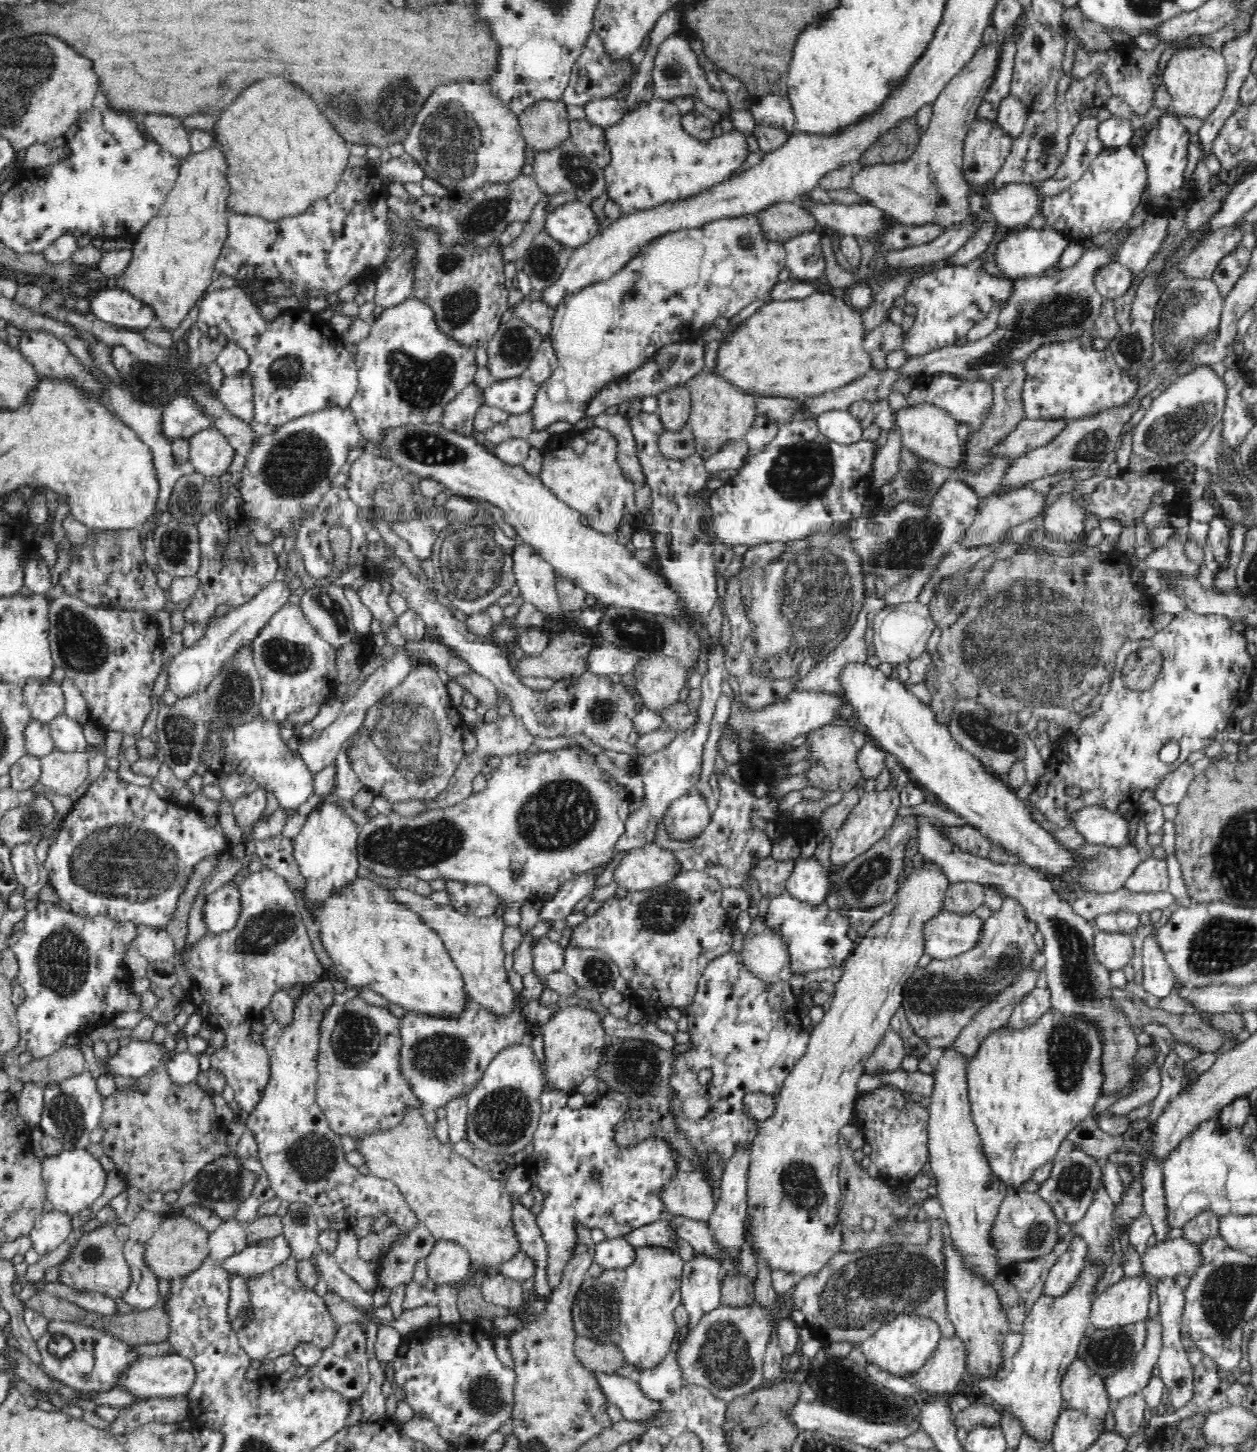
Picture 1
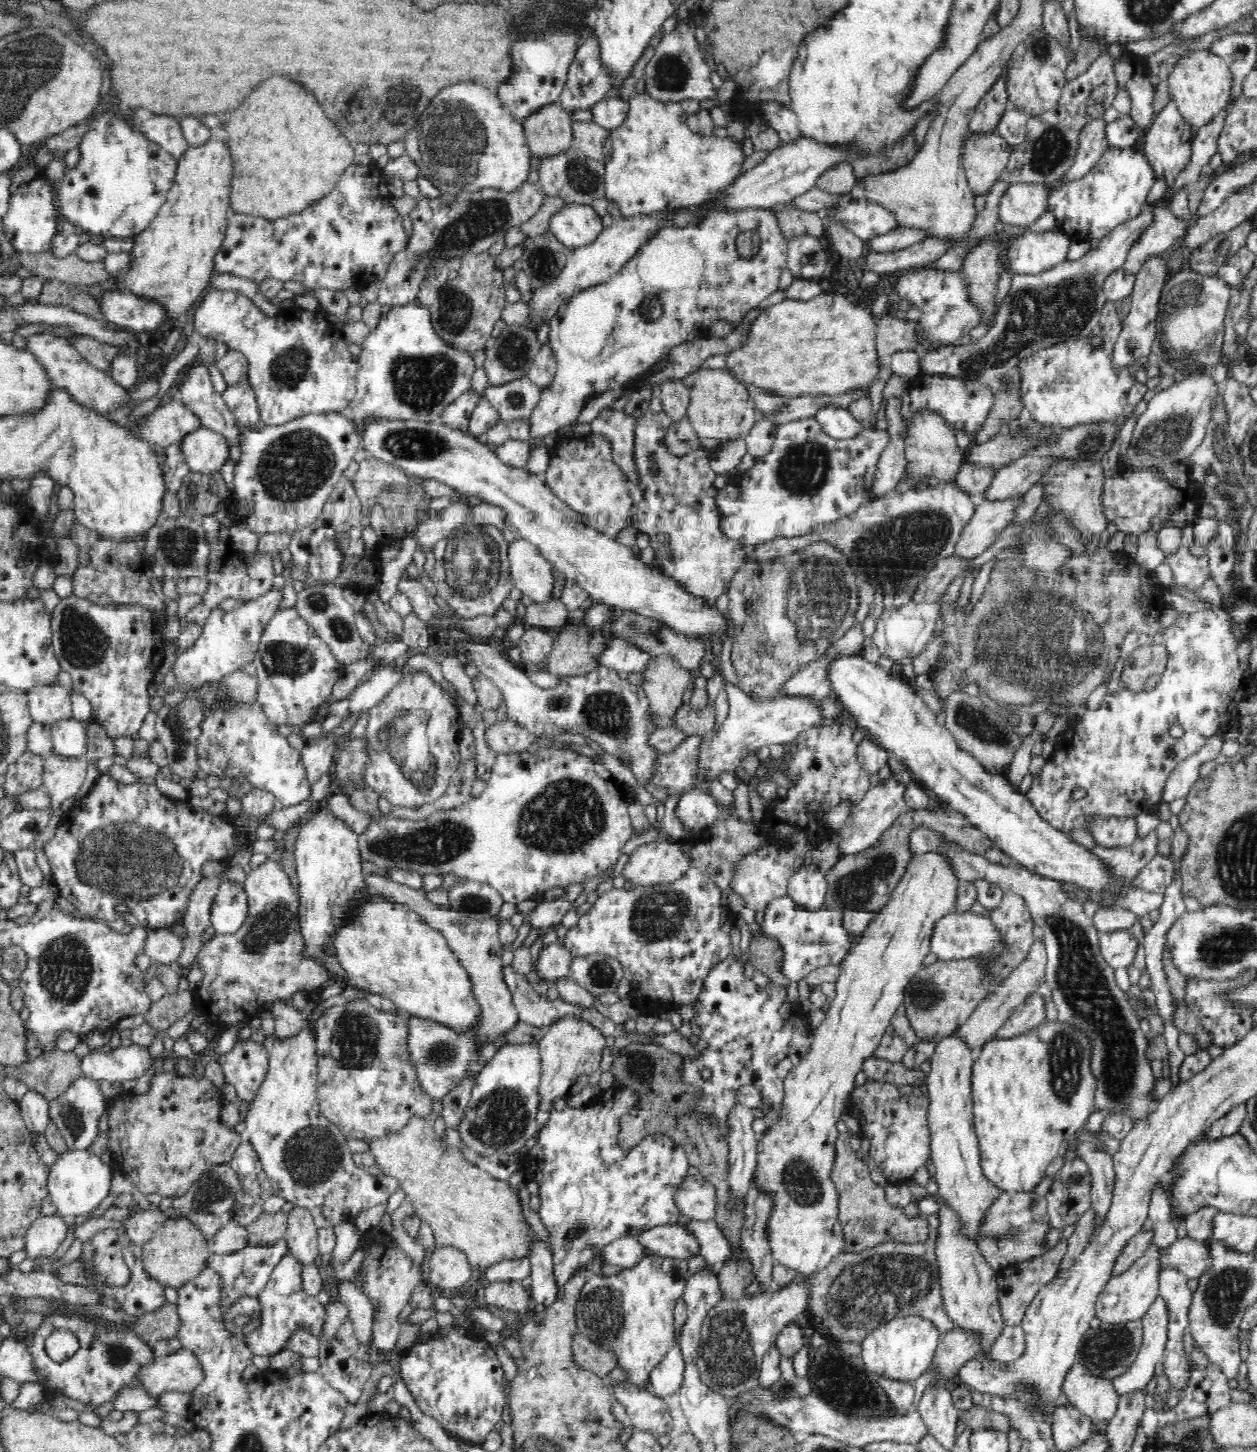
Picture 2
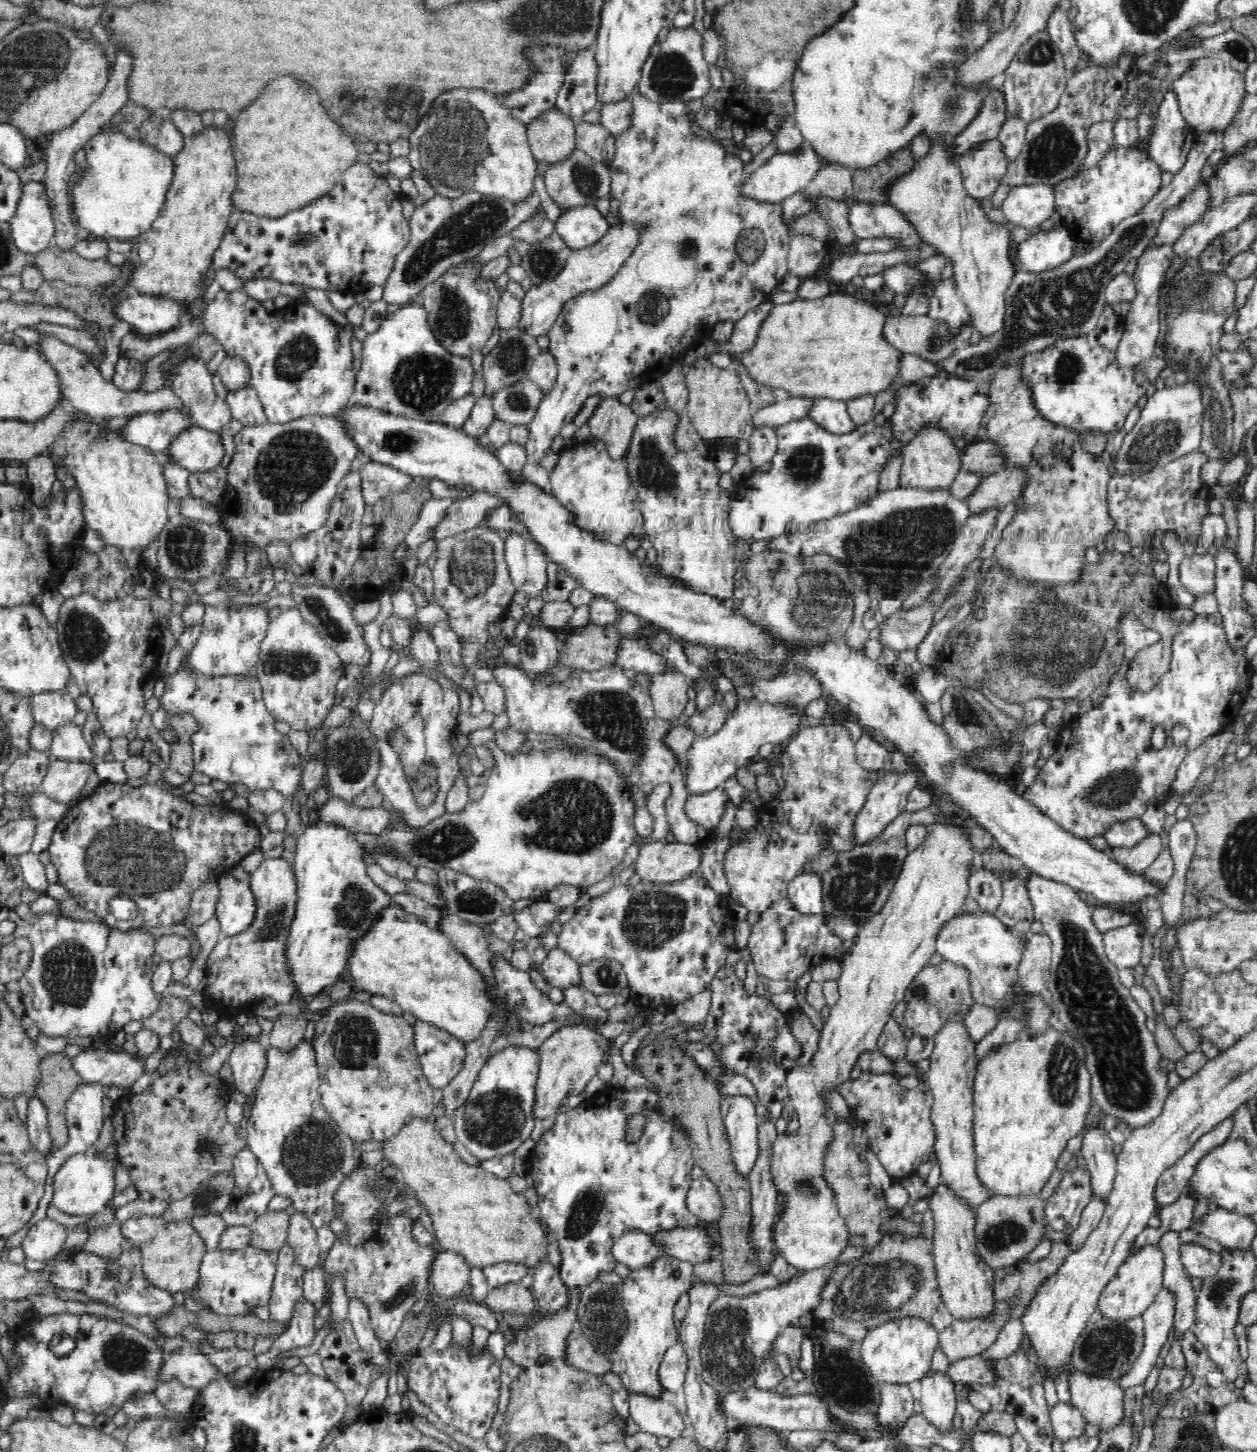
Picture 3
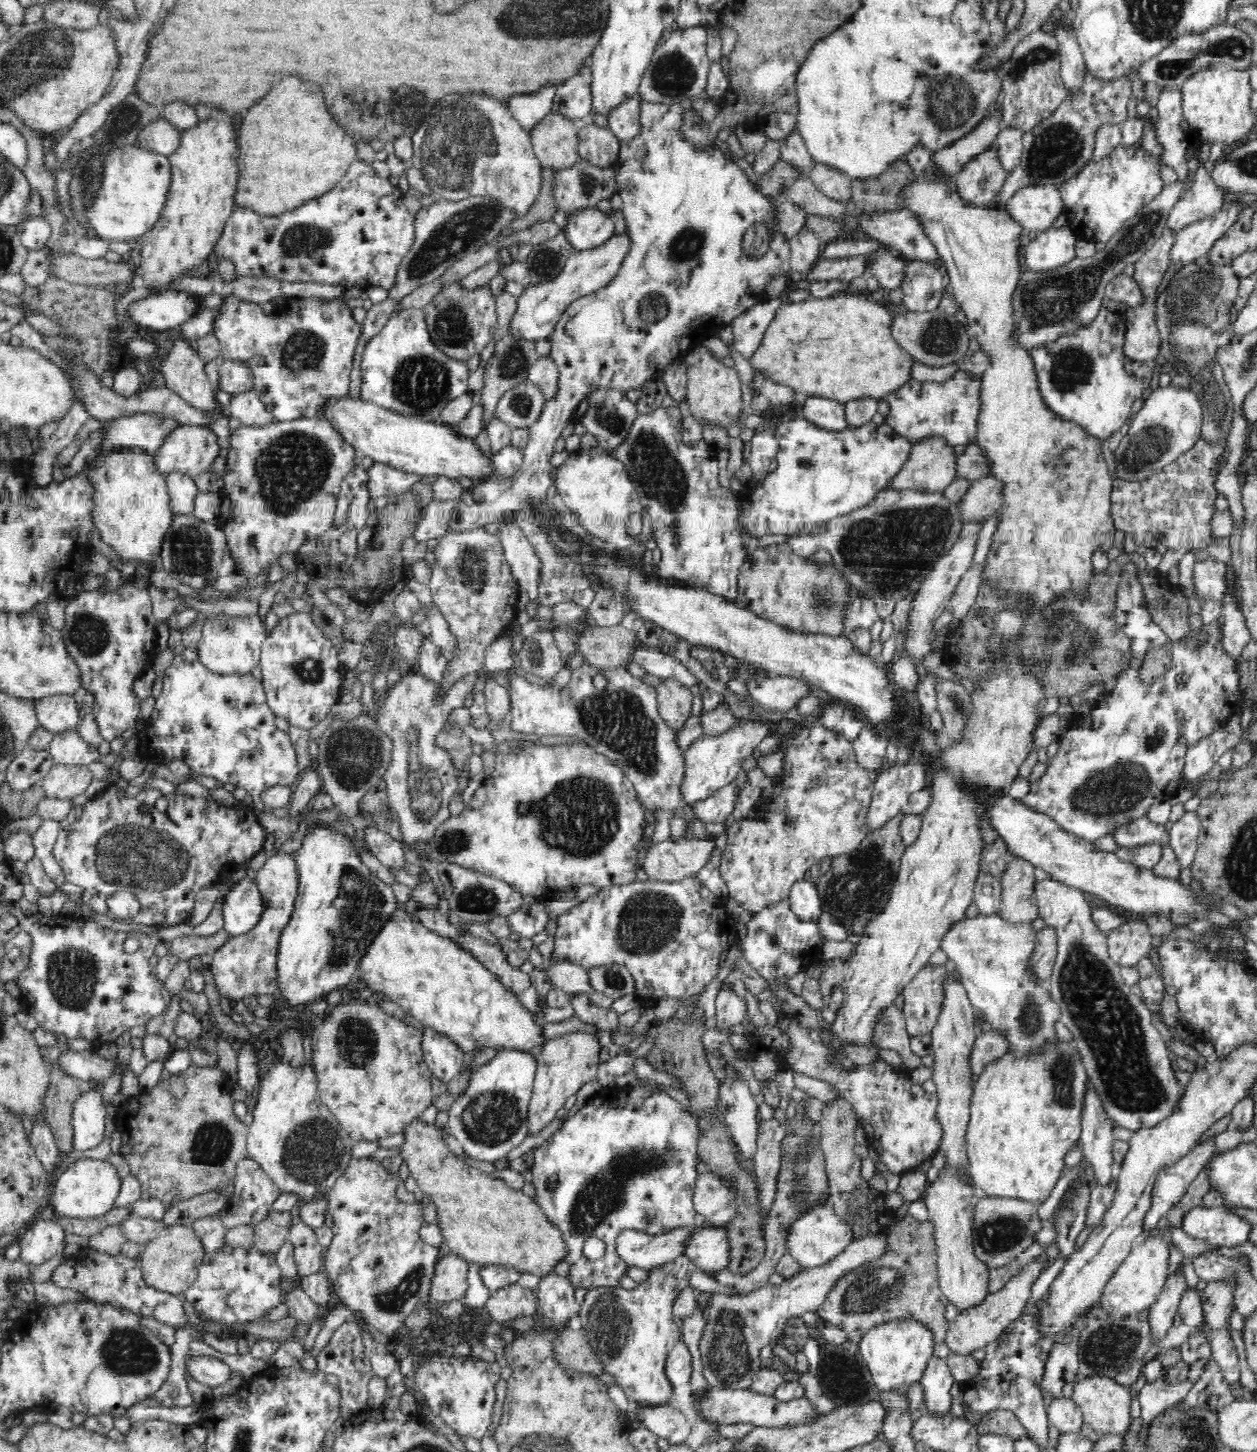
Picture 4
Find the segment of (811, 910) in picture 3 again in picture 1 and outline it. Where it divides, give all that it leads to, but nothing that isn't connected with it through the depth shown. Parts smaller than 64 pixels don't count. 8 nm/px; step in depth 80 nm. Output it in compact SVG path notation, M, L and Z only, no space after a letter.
M815 856L807 859L798 858L794 871L787 881L787 891L796 900L818 907L826 902L829 896L829 872L816 860Z

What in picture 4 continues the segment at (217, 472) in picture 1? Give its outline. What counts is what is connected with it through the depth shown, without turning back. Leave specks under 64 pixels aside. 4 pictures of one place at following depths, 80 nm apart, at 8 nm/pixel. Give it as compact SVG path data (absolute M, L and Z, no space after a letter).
M178 425L156 449L153 463L162 474L179 472L196 477L219 458L216 435L210 429Z

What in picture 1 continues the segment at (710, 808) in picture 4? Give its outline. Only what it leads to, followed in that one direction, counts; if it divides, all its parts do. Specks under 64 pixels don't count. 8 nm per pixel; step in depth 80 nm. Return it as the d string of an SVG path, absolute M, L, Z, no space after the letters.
M692 791L670 804L664 816L664 825L673 840L690 841L700 837L708 826L710 808L704 795Z

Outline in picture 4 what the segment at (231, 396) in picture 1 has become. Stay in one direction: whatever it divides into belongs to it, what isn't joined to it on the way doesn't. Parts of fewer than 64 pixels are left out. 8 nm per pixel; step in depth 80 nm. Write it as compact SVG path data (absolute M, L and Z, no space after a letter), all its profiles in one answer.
M253 388L249 392L232 396L228 408L228 414L238 419L242 426L262 427L275 421L274 413L262 402L260 394Z

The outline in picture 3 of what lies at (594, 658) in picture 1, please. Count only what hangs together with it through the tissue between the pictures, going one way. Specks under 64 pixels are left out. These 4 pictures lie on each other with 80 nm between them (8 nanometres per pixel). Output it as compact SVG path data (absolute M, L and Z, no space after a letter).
M624 638L620 642L620 652L618 652L618 662L620 668L634 669L642 674L664 674L672 665L668 663L666 657L651 651L650 646L644 640Z

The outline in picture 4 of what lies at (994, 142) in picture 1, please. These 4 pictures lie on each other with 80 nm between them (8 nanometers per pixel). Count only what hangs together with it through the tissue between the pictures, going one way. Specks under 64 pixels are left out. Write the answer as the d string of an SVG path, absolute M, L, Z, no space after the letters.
M989 150L972 160L955 176L958 196L974 208L993 209L1006 180L1006 174L998 163L998 152Z

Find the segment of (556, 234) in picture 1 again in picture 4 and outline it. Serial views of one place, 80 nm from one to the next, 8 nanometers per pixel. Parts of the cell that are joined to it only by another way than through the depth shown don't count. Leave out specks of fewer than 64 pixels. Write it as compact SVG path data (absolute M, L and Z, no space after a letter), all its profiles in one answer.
M595 207L567 216L562 232L577 251L591 251L606 244L616 234L614 228L610 215Z

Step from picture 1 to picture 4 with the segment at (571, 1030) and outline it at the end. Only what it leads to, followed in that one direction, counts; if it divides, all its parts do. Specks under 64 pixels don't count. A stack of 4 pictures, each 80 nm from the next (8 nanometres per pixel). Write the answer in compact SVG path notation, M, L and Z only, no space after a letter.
M584 1031L558 1035L548 1040L536 1056L537 1069L533 1080L533 1089L527 1108L527 1136L540 1134L554 1118L564 1112L564 1103L570 1095L576 1095L580 1088L597 1077L600 1046L596 1035Z

